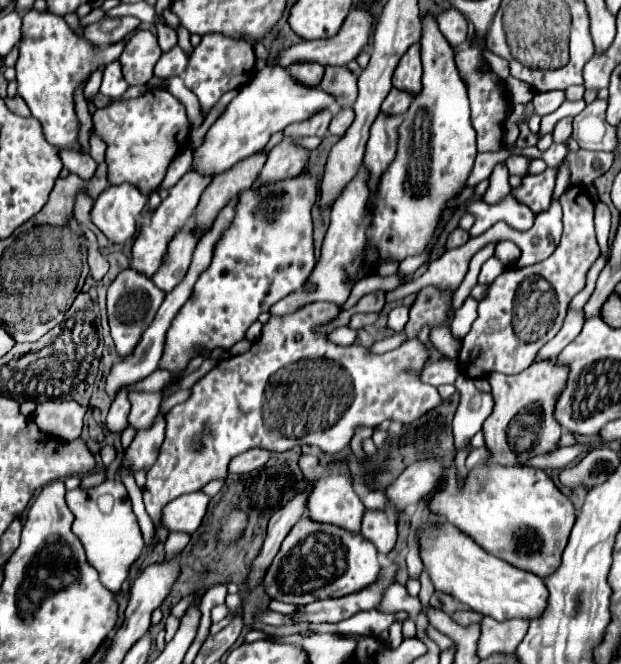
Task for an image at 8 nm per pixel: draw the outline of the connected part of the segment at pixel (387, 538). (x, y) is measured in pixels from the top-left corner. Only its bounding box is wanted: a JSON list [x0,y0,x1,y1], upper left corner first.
[362,509,396,555]

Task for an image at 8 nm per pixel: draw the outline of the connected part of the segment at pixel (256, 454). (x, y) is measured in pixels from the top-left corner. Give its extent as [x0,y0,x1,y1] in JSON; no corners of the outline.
[228,447,270,473]

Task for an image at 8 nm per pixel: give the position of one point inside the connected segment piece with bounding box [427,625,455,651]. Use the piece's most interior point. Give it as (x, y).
(443, 641)

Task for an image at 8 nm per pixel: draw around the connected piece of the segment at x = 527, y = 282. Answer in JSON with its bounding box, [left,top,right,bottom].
[458,185,600,379]

